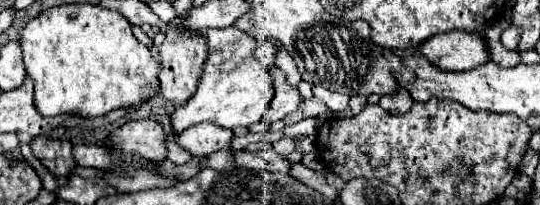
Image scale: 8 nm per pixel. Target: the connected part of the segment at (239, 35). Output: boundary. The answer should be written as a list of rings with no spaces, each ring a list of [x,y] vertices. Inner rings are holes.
[[[237,27],[227,29],[207,29],[207,45],[209,57],[203,65],[203,73],[199,79],[197,93],[171,115],[173,133],[181,133],[187,127],[199,123],[215,123],[227,129],[233,127],[251,127],[259,123],[265,111],[273,101],[273,81],[269,69],[257,61],[255,49],[257,41]]]

